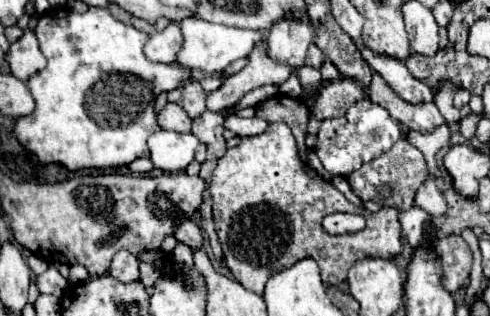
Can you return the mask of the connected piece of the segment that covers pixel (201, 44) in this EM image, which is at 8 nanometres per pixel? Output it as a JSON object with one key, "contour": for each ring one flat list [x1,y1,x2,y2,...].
{"contour":[[194,17,182,19,180,29,184,35,184,47,180,49,178,63,188,69,198,69,198,71,206,71,206,73,222,73,232,61,236,61,240,57,248,57,250,51,254,49,254,43,264,41,264,35,260,31,222,27,222,25,194,19]]}

